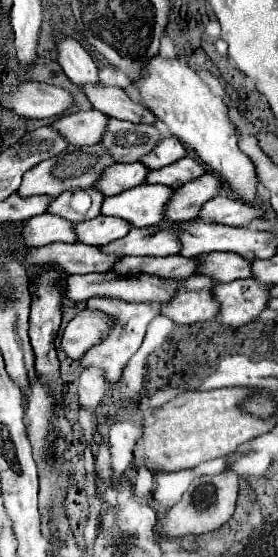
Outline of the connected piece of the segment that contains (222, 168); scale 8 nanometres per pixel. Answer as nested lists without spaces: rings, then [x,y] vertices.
[[[156,55],[148,61],[144,75],[134,83],[134,87],[140,91],[144,105],[168,125],[172,135],[180,139],[184,145],[188,145],[204,165],[208,165],[218,177],[228,183],[228,187],[246,203],[254,205],[258,199],[256,185],[256,169],[252,159],[240,151],[238,147],[238,135],[228,119],[228,107],[224,105],[222,97],[212,93],[208,83],[202,81],[202,77],[190,69],[180,59],[162,59]]]

